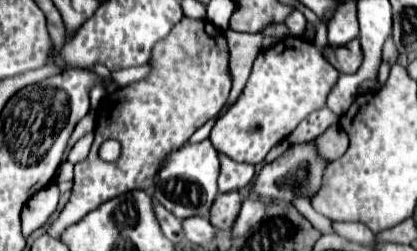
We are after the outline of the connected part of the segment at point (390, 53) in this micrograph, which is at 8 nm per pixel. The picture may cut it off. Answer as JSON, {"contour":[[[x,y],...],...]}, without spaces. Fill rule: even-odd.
{"contour":[[[392,35],[387,39],[387,43],[385,43],[385,47],[383,47],[383,59],[385,59],[385,63],[389,63],[389,65],[395,65],[397,63],[397,49],[395,49],[395,43],[393,41]]]}

